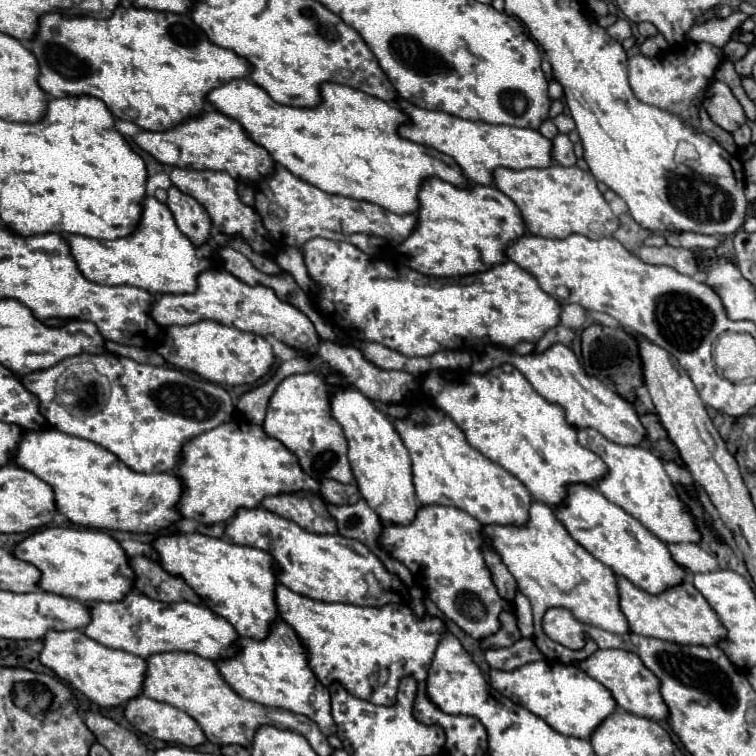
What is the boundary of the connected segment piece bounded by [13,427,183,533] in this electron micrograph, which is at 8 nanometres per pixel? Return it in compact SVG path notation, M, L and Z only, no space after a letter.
M53 427L25 431L13 461L53 487L57 511L65 513L75 525L107 531L157 533L183 519L179 509L175 509L183 493L179 477L173 473L137 473L101 445Z

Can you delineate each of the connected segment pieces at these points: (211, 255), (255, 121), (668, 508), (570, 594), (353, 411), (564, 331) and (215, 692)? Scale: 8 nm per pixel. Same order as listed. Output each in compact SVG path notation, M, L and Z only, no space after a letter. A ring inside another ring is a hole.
M155 197L145 199L143 221L131 235L117 241L99 241L83 235L69 235L67 241L85 279L101 285L141 287L153 295L193 293L197 289L199 273L223 267L219 251L209 243L195 247L189 237L185 237L177 229L169 207Z
M233 79L233 81L213 89L207 95L207 101L211 105L215 105L227 117L237 119L243 125L243 129L249 133L249 137L271 153L271 157L277 165L287 167L293 175L301 177L303 181L307 181L327 193L337 193L343 197L369 201L391 213L407 215L407 213L419 211L417 193L419 193L423 181L427 181L431 177L439 177L441 181L447 181L455 187L467 187L467 179L465 179L461 167L449 155L445 155L437 149L407 141L397 133L399 125L403 125L409 119L401 109L397 109L391 103L381 101L373 95L367 95L359 89L339 85L339 83L325 83L321 87L321 97L323 97L323 103L313 109L287 107L287 105L275 103L267 95L265 89L251 83L249 79Z
M579 429L579 443L597 453L609 469L609 475L597 483L597 489L615 505L633 515L663 543L699 543L701 533L689 507L679 499L679 493L667 477L663 463L647 447L623 447L605 439L595 429Z
M533 501L531 517L525 525L487 525L483 527L483 535L491 537L493 549L501 555L507 569L513 573L519 591L531 601L533 619L535 619L535 635L533 641L547 661L555 661L561 665L581 663L597 651L597 645L587 639L585 649L571 651L551 639L545 637L541 621L547 609L563 607L577 617L577 621L611 631L611 633L627 633L629 623L619 607L619 589L617 575L595 559L585 547L581 547L563 527L563 523L555 517L549 505Z
M347 383L331 395L331 409L349 441L349 461L361 497L385 525L409 525L417 515L419 503L411 477L411 457L395 431L393 421L389 421L389 417L369 397Z
M557 325L553 329L549 329L537 343L535 343L535 353L543 353L545 349L549 349L549 345L555 345L555 343L563 343L563 345L569 345L573 341L573 331L563 327L563 325Z
M157 653L147 659L147 677L143 683L143 695L161 703L169 703L187 715L191 715L203 729L205 737L219 745L253 745L253 735L261 725L269 725L269 709L239 697L227 681L221 677L217 665L195 653Z

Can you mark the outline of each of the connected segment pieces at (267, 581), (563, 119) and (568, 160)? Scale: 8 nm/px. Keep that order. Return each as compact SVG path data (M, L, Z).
M199 533L165 535L155 539L153 547L159 553L163 569L171 575L183 577L203 603L217 615L225 617L241 637L261 639L269 635L269 625L279 617L275 603L277 571L275 559L269 553Z
M557 115L555 119L553 119L553 123L557 125L557 129L561 131L561 133L569 133L569 131L573 131L575 129L575 121L569 117L569 115Z
M559 133L559 135L553 139L553 159L555 159L559 165L567 165L567 167L571 167L571 165L577 163L577 157L575 157L575 153L573 153L573 143L569 141L567 135L561 135L561 133Z

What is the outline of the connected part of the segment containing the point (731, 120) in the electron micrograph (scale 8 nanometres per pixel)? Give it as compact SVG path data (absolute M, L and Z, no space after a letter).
M723 81L711 83L703 105L709 111L709 117L729 133L737 131L743 123L747 123L741 103L735 99L731 89Z

